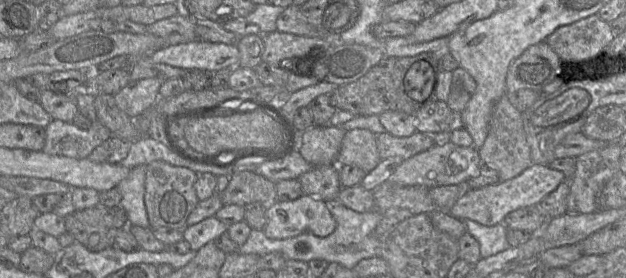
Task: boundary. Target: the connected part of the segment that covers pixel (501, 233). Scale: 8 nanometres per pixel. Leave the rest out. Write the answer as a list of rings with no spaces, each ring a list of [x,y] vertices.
[[[470,219],[462,221],[467,232],[479,243],[481,258],[488,258],[510,247],[506,240],[507,228],[504,223],[484,226]]]

